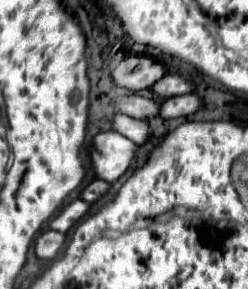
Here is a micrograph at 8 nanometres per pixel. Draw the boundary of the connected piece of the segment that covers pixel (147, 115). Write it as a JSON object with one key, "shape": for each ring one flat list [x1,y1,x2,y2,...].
{"shape":[[122,96,116,100,116,106,122,114,128,114,138,120,150,120,160,114,160,104,142,96]]}

